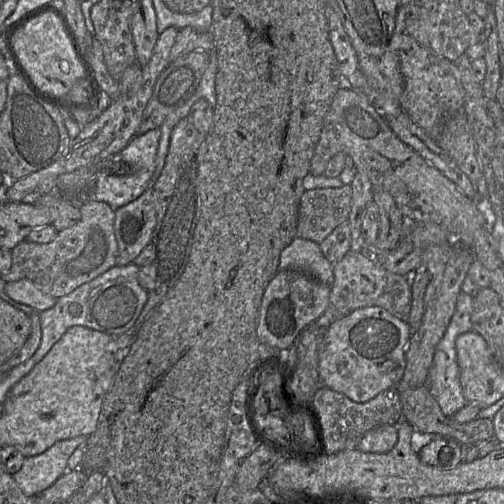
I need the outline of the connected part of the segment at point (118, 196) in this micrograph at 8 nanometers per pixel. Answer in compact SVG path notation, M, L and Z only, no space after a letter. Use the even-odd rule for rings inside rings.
M160 127L149 130L140 135L135 135L123 148L118 156L132 167L132 172L128 175L109 175L98 173L93 198L106 202L114 211L136 200L150 186L155 170L156 154L161 137Z

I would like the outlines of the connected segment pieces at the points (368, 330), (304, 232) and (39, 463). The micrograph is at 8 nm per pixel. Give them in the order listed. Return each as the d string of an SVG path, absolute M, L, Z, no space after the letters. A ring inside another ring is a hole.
M379 306L359 308L341 316L327 330L318 353L322 386L365 403L382 391L395 387L406 364L406 348L412 334L407 321Z
M343 184L340 187L305 189L298 207L297 237L321 243L337 226L347 221L351 199L351 184Z
M88 436L60 440L41 454L26 457L22 467L12 475L27 496L38 496L52 486L68 468L71 454L85 446Z

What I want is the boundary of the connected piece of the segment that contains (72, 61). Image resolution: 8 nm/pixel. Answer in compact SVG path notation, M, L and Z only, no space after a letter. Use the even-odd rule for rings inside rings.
M45 12L29 20L15 32L11 45L16 58L41 90L59 96L69 95L77 81L85 82L85 80L81 79L84 75L84 68L78 59L75 47L69 39L62 21L55 13Z

